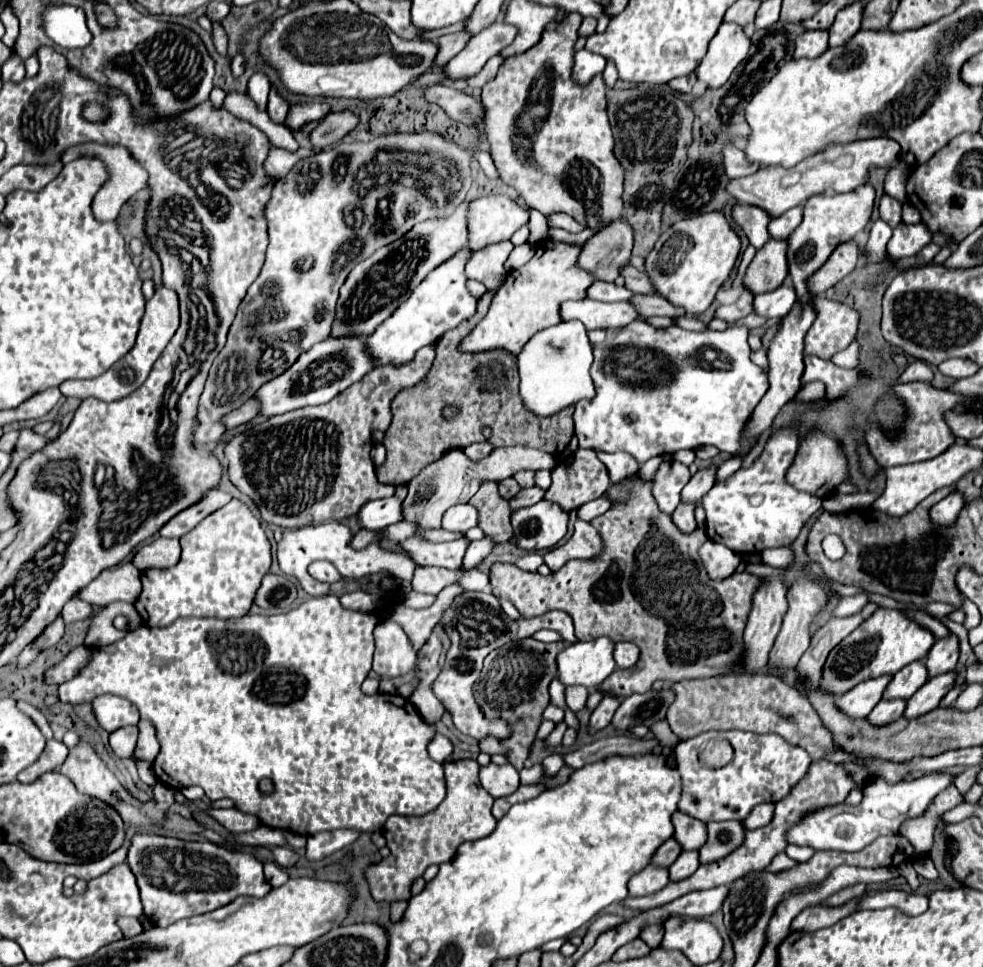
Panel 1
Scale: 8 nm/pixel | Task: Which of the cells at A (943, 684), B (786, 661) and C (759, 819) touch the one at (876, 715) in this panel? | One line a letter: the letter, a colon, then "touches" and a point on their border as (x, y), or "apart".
A: touches (904, 708)
B: apart
C: apart

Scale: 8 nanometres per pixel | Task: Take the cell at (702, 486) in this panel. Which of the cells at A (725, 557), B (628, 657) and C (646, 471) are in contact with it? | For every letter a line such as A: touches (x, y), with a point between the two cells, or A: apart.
A: apart
B: apart
C: apart

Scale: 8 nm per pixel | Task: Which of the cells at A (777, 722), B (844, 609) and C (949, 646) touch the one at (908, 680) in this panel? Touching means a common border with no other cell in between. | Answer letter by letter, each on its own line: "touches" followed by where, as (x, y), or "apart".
A: apart
B: apart
C: touches (926, 669)

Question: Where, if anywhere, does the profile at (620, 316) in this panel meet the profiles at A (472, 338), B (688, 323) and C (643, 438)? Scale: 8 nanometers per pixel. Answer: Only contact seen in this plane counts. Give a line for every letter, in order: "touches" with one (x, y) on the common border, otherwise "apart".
A: touches (564, 302)
B: apart
C: touches (612, 327)

